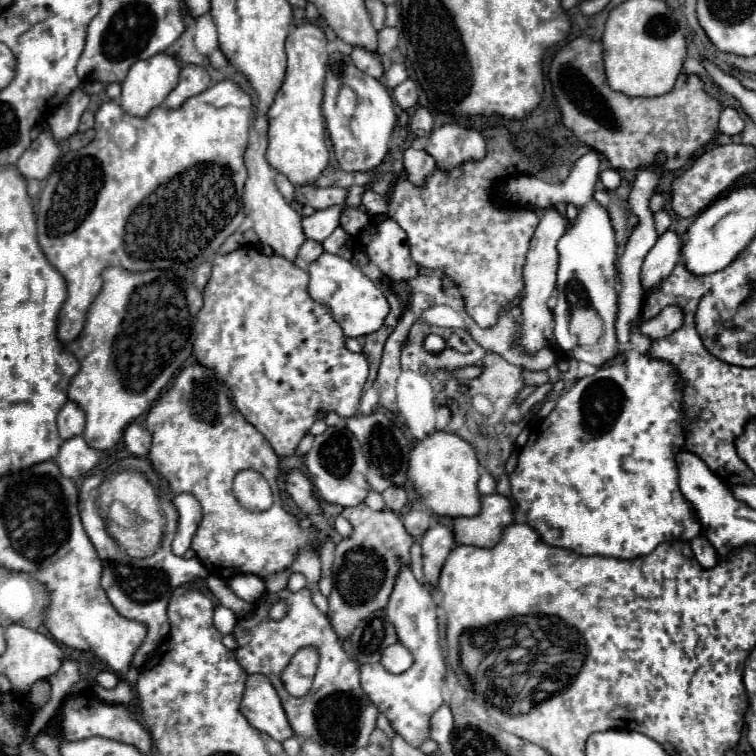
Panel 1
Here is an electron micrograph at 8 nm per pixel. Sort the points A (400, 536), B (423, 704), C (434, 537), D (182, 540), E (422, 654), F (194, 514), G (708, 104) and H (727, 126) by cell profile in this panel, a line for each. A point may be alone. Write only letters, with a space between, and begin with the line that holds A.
A
B E
C
D F
G
H

